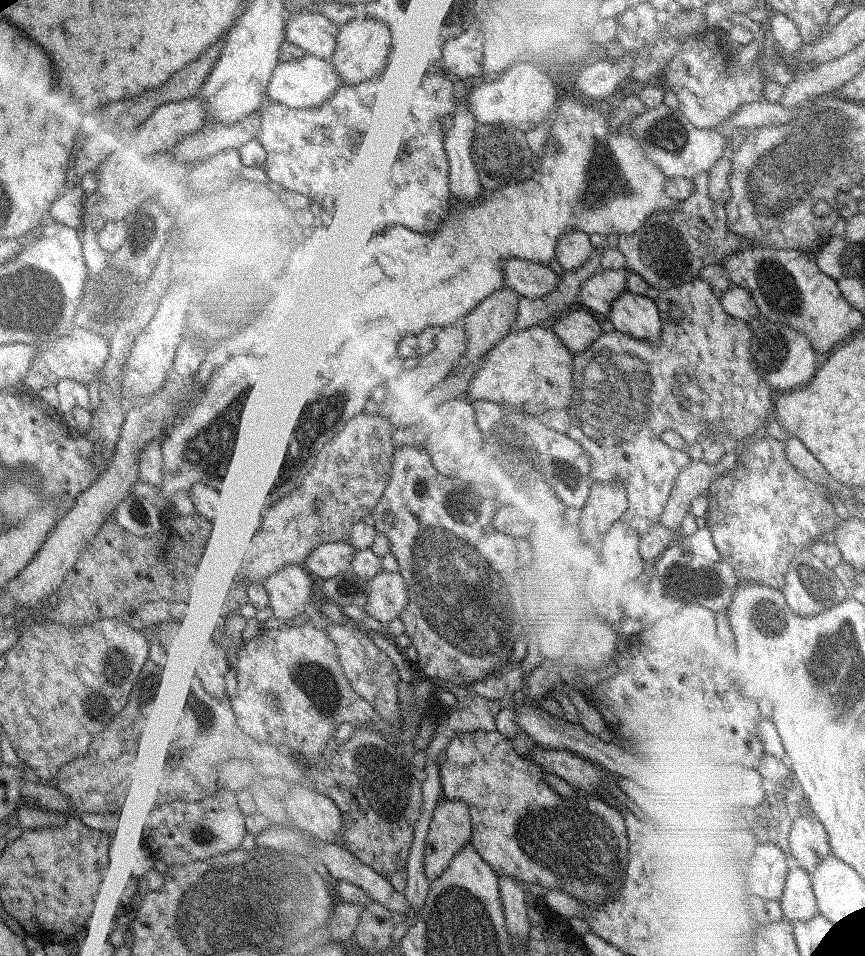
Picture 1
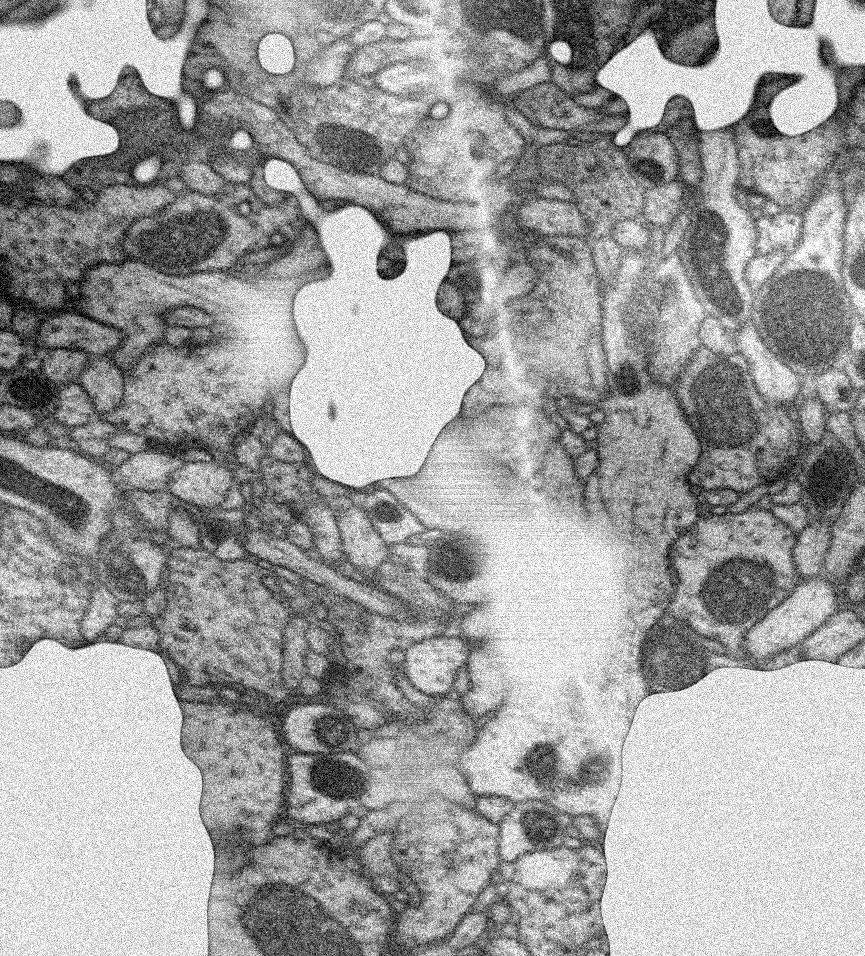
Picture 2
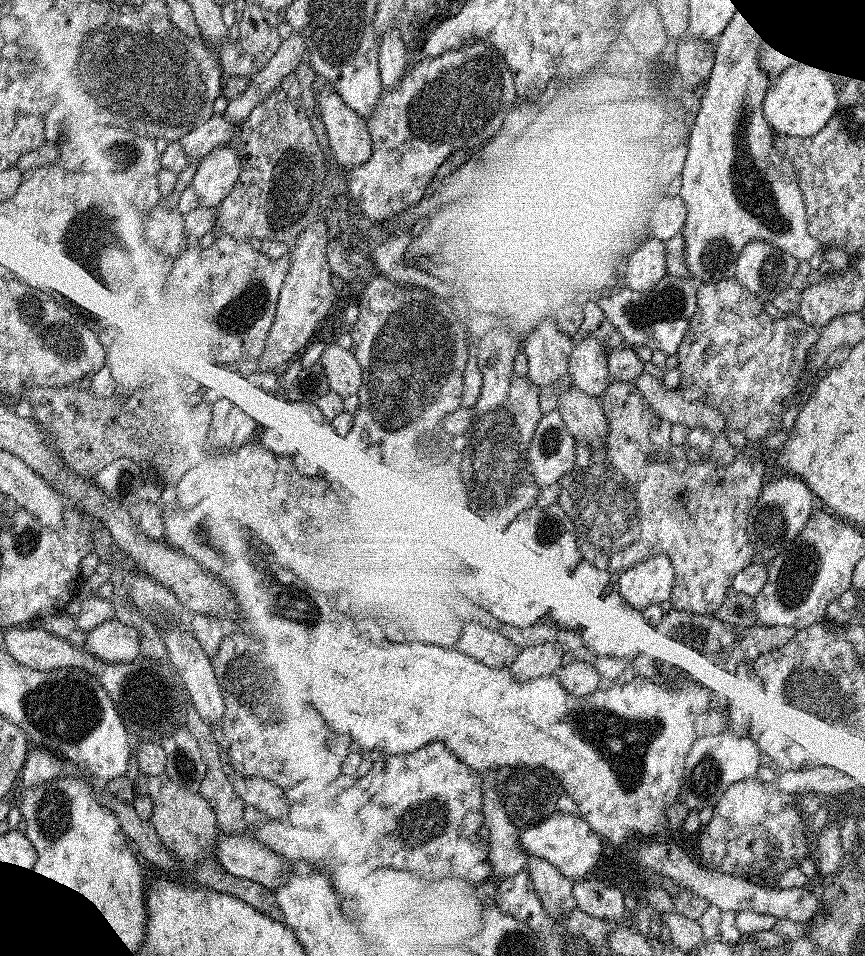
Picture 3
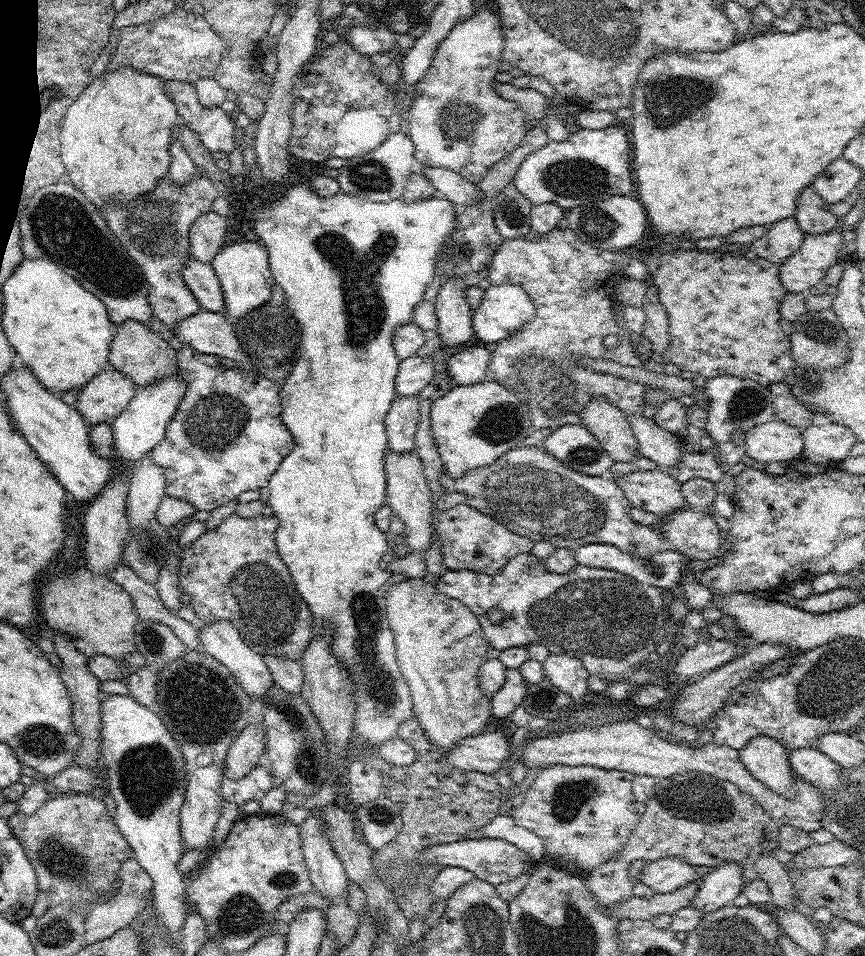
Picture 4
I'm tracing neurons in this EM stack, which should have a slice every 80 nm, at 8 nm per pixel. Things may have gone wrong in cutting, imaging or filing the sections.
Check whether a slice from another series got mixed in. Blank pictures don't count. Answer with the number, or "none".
none

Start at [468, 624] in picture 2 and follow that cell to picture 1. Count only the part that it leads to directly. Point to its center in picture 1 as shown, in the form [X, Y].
[577, 331]

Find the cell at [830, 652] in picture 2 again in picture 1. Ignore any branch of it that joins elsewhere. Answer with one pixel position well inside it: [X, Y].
[315, 35]

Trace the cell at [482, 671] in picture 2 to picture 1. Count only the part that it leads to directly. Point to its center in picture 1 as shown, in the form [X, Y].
[599, 293]

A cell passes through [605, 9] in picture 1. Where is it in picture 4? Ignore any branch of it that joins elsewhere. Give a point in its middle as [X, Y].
[215, 127]

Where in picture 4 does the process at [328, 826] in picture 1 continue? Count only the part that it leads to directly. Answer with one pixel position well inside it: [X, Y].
[669, 875]

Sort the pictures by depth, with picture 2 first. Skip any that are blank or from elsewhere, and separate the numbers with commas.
2, 4, 3, 1

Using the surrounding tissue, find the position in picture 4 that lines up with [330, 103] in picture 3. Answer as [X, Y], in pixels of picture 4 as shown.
[792, 797]

